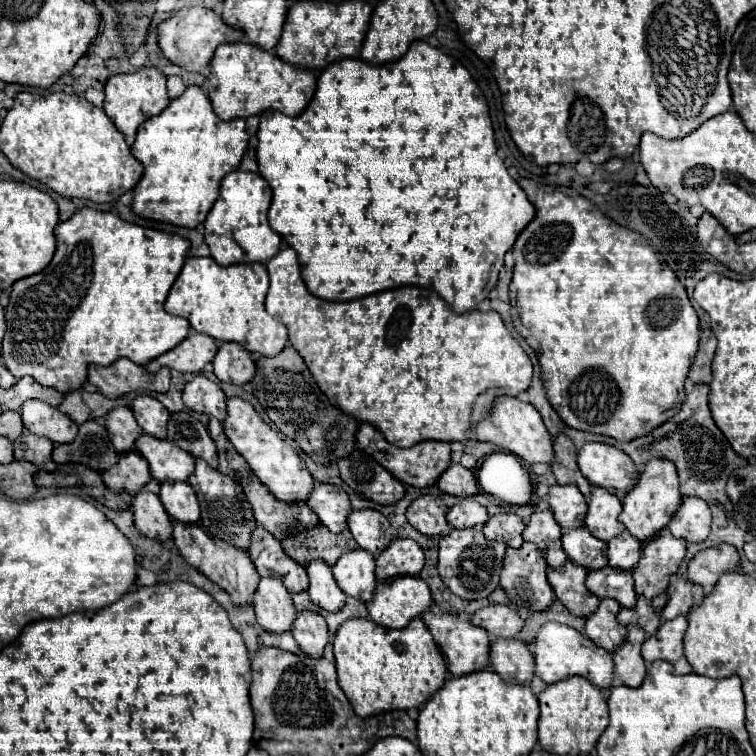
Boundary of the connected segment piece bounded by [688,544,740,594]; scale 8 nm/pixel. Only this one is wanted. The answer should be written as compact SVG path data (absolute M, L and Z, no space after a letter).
M720 544L710 546L706 550L700 550L688 564L688 580L694 584L704 586L704 594L710 594L712 586L716 584L716 578L724 570L734 570L740 556L734 550L734 546Z

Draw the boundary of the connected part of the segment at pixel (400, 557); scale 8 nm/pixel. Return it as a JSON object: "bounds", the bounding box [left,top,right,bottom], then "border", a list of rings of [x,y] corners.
{"bounds":[376,538,424,578],"border":[[[398,538],[376,556],[376,578],[418,576],[424,566],[424,552],[412,538]]]}

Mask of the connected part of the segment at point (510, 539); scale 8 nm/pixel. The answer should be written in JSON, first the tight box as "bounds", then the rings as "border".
{"bounds":[482,514,524,548],"border":[[[494,514],[490,520],[482,526],[482,532],[488,540],[498,540],[504,542],[510,548],[518,548],[524,532],[524,522],[516,514]]]}

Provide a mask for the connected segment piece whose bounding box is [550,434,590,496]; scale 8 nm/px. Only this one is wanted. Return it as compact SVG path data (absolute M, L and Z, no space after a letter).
M558 434L554 438L554 460L550 468L558 484L576 484L584 496L590 494L590 484L576 464L576 446L566 434Z

